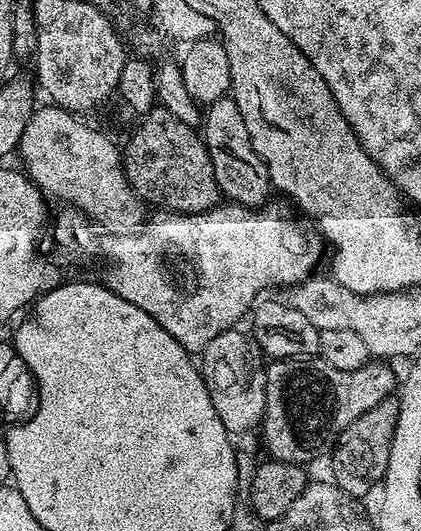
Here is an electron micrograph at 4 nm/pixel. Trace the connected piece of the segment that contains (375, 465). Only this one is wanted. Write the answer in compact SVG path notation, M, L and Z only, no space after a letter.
M389 397L378 401L374 409L366 409L336 439L331 448L332 475L337 487L346 495L364 497L383 480L390 458L391 442L394 441L395 426L398 425L399 398Z

